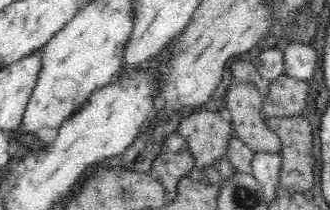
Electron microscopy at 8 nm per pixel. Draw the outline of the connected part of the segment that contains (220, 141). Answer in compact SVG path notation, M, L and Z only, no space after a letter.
M197 108L180 119L178 134L188 141L189 151L194 157L194 165L203 169L214 164L218 159L226 157L226 147L233 131L231 121L221 118L217 111L210 112Z

